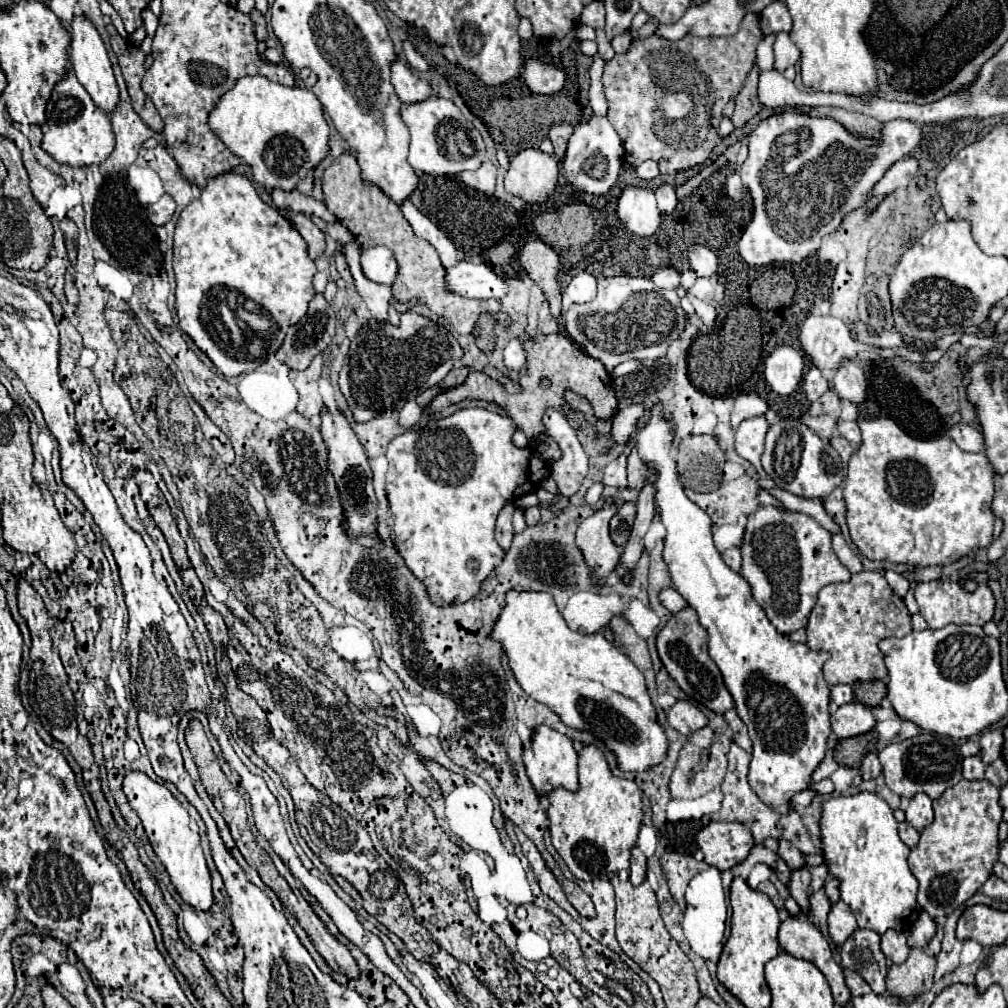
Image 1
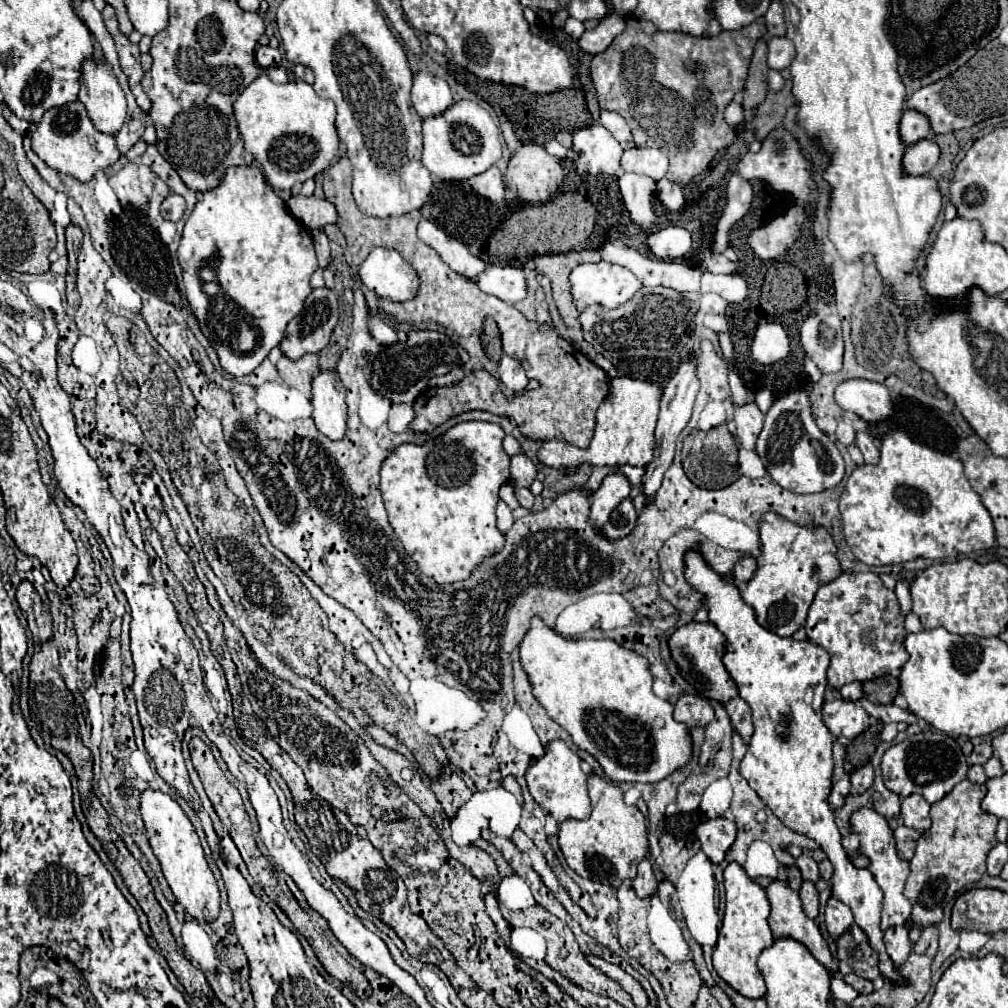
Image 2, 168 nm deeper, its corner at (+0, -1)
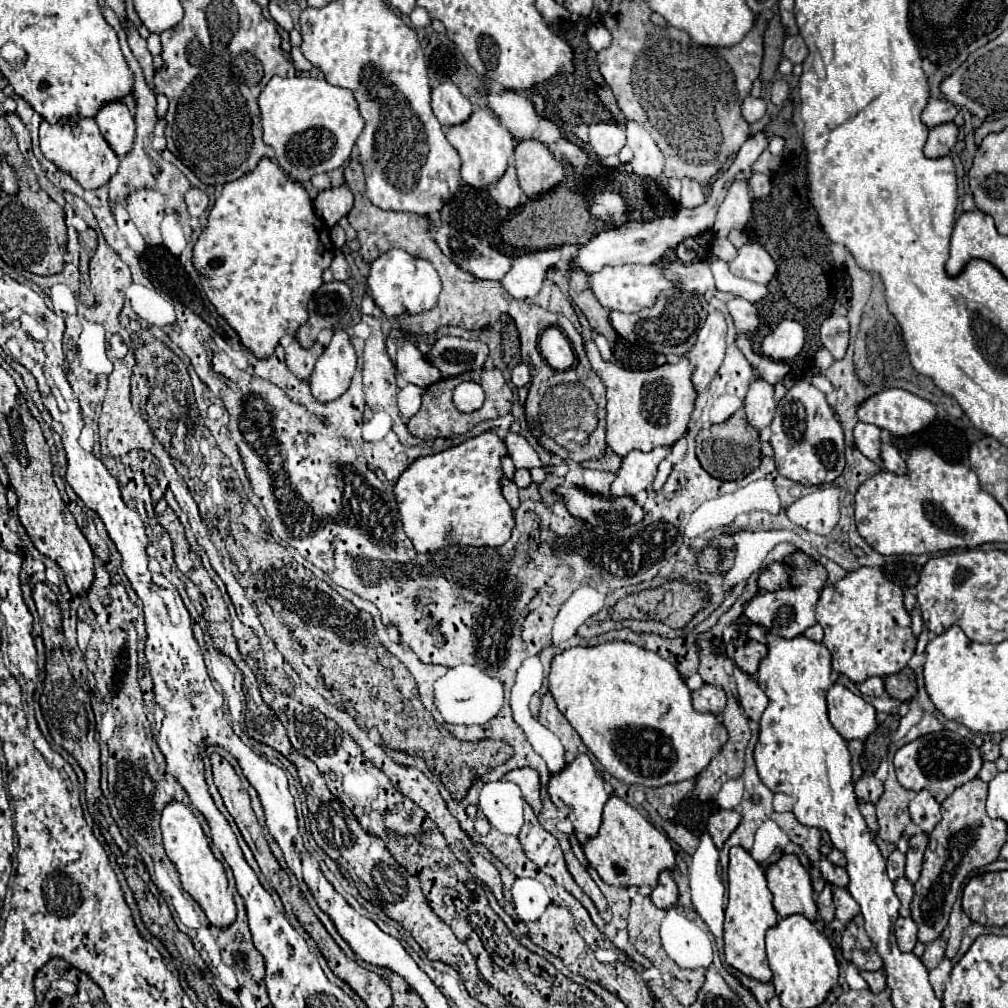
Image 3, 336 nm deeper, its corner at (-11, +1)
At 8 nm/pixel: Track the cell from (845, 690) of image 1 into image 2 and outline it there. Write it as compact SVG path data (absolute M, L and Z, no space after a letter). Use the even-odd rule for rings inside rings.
M847 683L839 689L841 697L847 699L847 701L857 701L863 697L863 691L861 691L861 683Z

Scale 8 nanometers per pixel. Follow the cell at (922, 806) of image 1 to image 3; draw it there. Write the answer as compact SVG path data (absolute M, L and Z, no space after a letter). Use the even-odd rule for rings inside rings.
M918 791L910 805L908 805L910 817L916 825L922 827L922 831L930 833L940 823L940 805L928 791Z

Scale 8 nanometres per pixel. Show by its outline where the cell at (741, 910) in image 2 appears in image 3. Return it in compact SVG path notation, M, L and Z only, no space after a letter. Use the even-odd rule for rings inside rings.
M732 847L730 865L728 865L728 905L724 911L726 961L744 975L768 983L772 979L772 971L768 967L764 953L764 933L768 927L776 923L778 923L778 915L772 907L772 893L766 885L762 867L752 859L748 851L744 851L742 847Z

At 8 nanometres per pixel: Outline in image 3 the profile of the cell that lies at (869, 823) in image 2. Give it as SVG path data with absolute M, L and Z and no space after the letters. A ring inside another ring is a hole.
M900 877L896 883L894 883L894 891L902 903L900 907L900 915L902 917L908 917L910 915L910 901L912 901L912 895L914 895L914 887L908 883L906 877Z

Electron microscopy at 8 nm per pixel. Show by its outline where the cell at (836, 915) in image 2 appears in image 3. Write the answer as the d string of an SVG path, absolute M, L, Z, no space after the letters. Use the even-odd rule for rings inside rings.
M836 887L834 889L834 903L836 903L836 919L846 925L854 915L860 913L858 903L852 899L852 895L848 893L848 889Z

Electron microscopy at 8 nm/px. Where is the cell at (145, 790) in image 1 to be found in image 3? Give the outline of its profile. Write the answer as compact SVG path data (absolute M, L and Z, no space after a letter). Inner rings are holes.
M172 801L166 805L166 809L162 813L160 827L162 827L162 841L164 841L166 855L176 865L184 891L188 891L194 897L194 901L202 907L202 911L206 913L206 917L212 925L216 925L220 929L230 927L236 921L234 897L228 895L228 879L226 879L224 867L214 857L214 853L208 845L208 837L204 835L194 813L186 805Z

